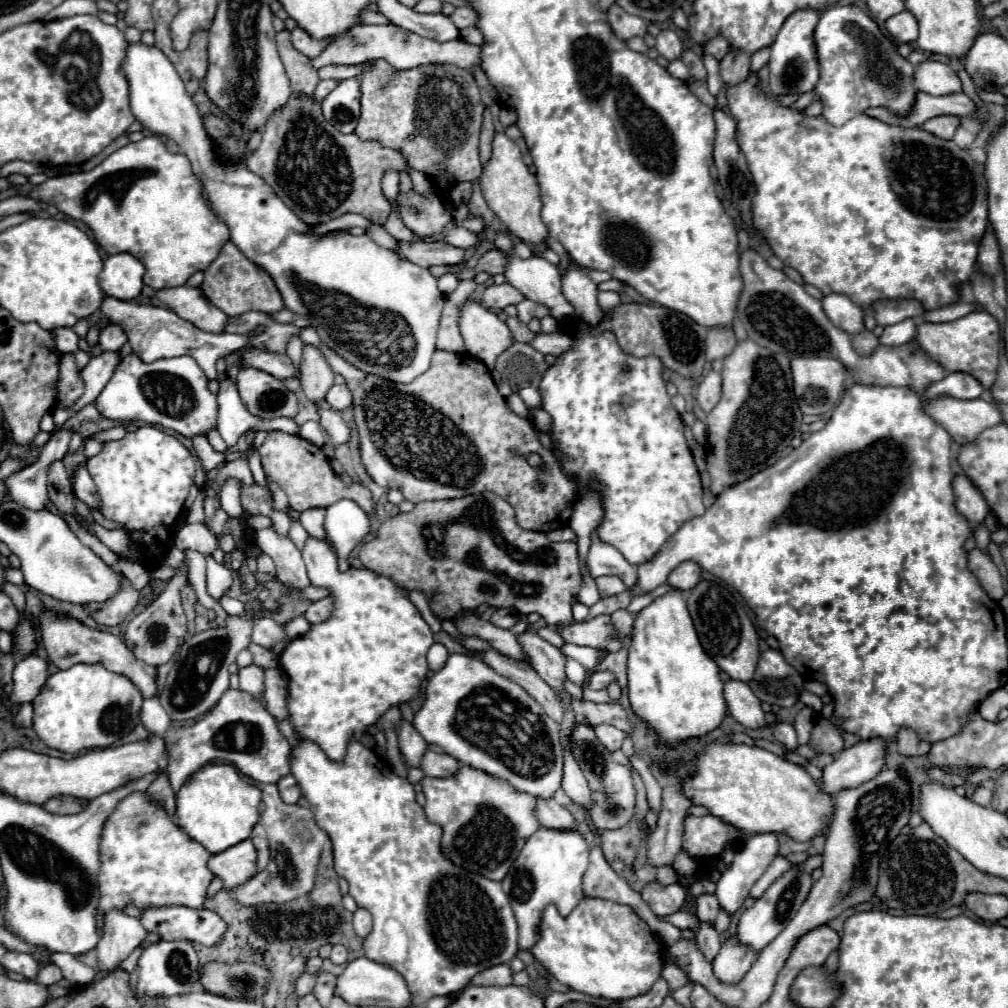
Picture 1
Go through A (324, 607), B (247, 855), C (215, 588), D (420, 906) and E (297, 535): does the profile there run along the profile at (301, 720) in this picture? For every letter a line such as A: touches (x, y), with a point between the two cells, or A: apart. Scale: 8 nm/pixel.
A: touches (330, 612)
B: apart
C: apart
D: touches (326, 754)
E: touches (305, 543)

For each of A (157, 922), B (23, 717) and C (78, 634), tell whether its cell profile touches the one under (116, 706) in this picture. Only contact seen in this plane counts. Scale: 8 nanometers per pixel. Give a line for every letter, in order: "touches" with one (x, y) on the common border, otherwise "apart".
A: apart
B: touches (32, 713)
C: touches (108, 670)

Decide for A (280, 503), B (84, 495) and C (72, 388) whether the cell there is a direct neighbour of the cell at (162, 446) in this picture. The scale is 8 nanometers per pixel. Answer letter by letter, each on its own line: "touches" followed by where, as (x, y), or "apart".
A: apart
B: touches (94, 485)
C: apart

